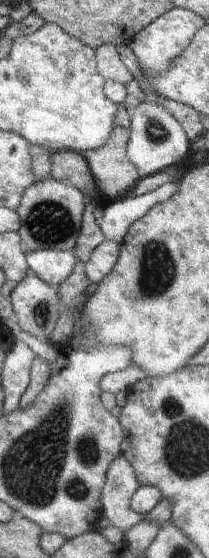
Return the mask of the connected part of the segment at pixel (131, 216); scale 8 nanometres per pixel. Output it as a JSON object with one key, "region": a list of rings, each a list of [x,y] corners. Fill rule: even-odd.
{"region":[[[177,182],[166,183],[142,196],[127,196],[119,201],[103,203],[103,217],[97,223],[104,238],[121,244],[137,220],[143,218],[153,206],[169,201],[180,188]]]}

